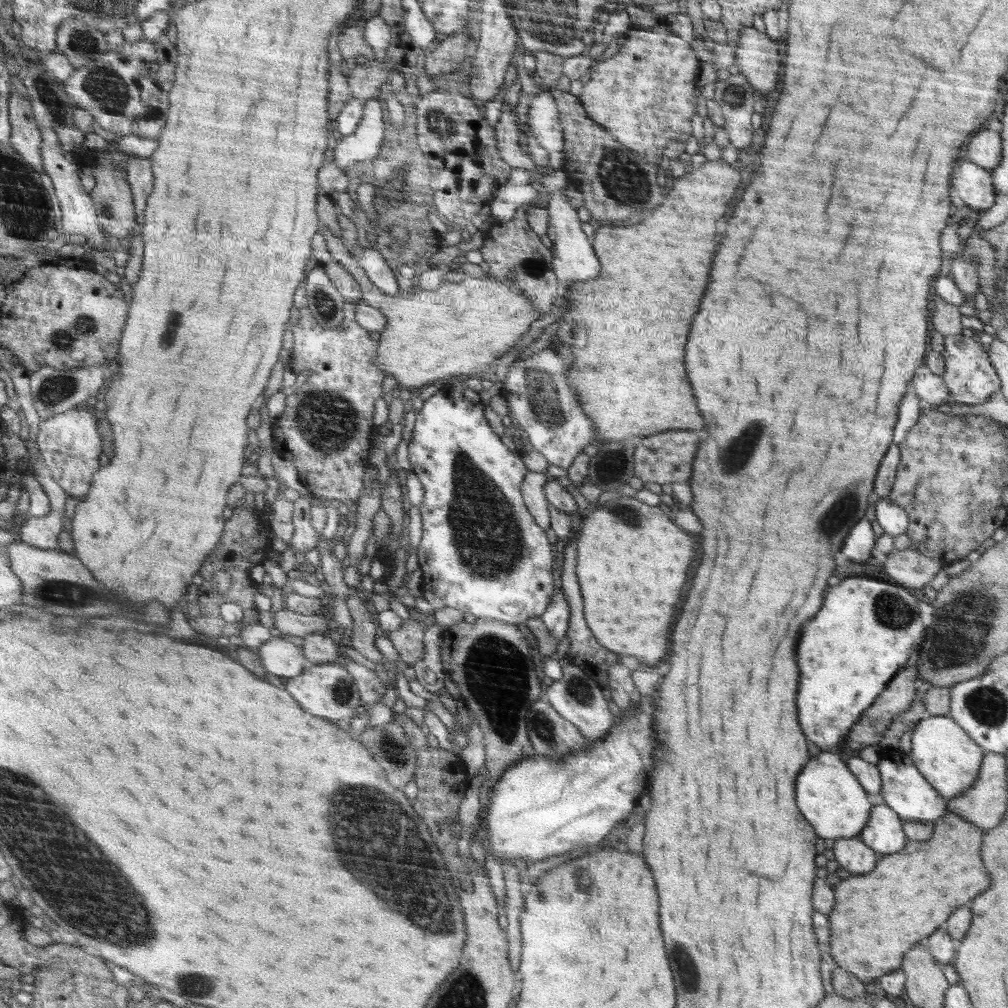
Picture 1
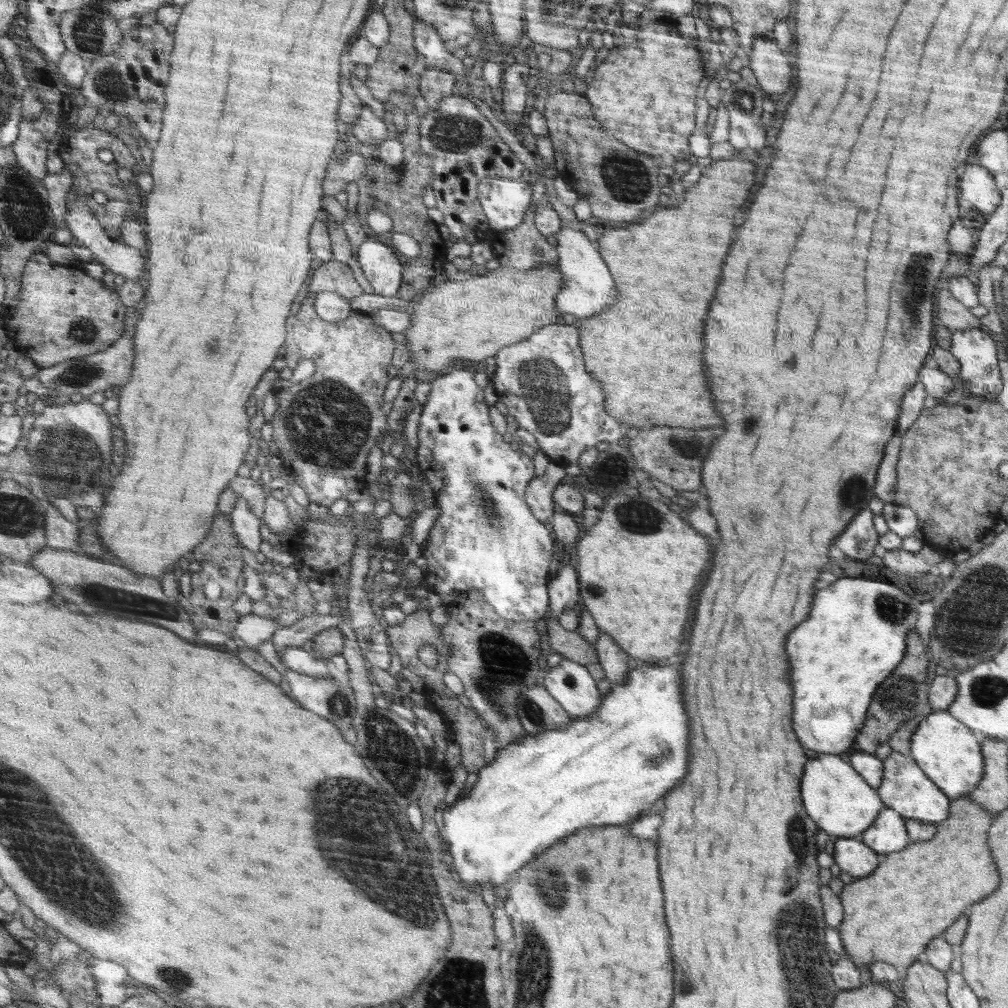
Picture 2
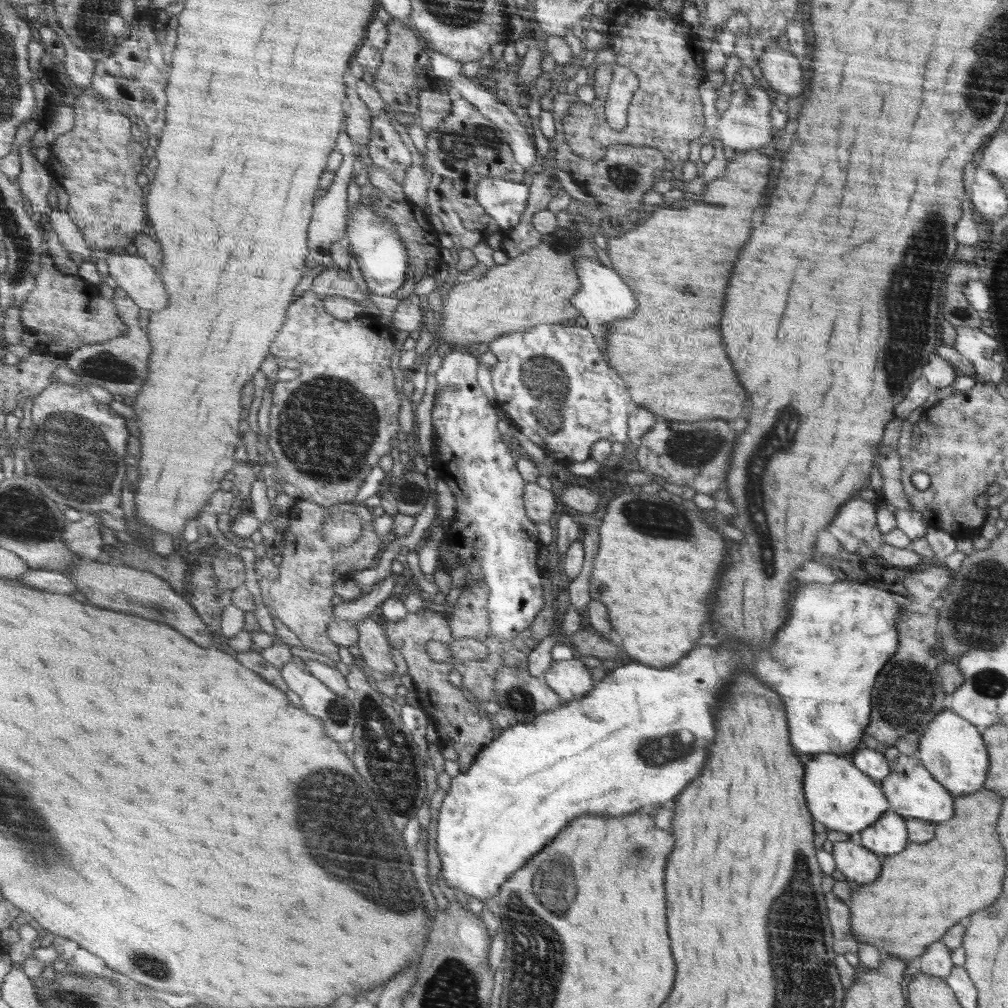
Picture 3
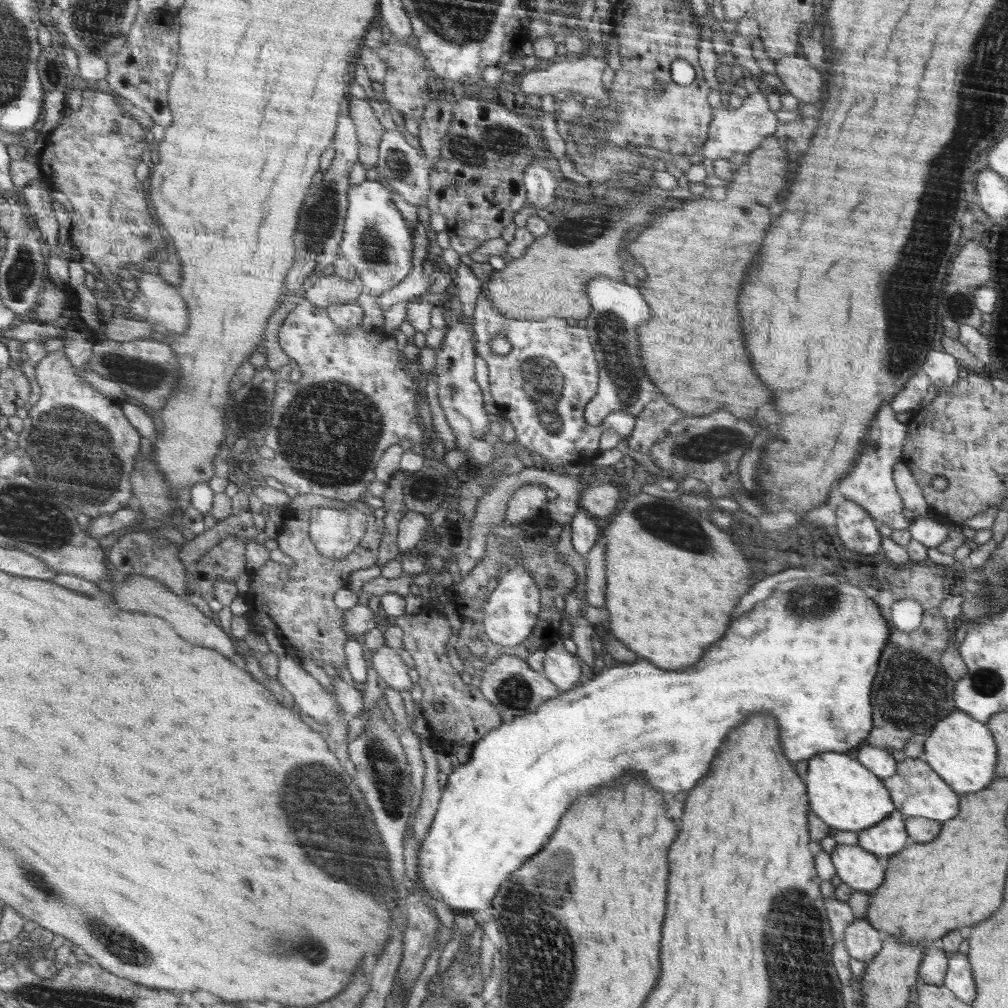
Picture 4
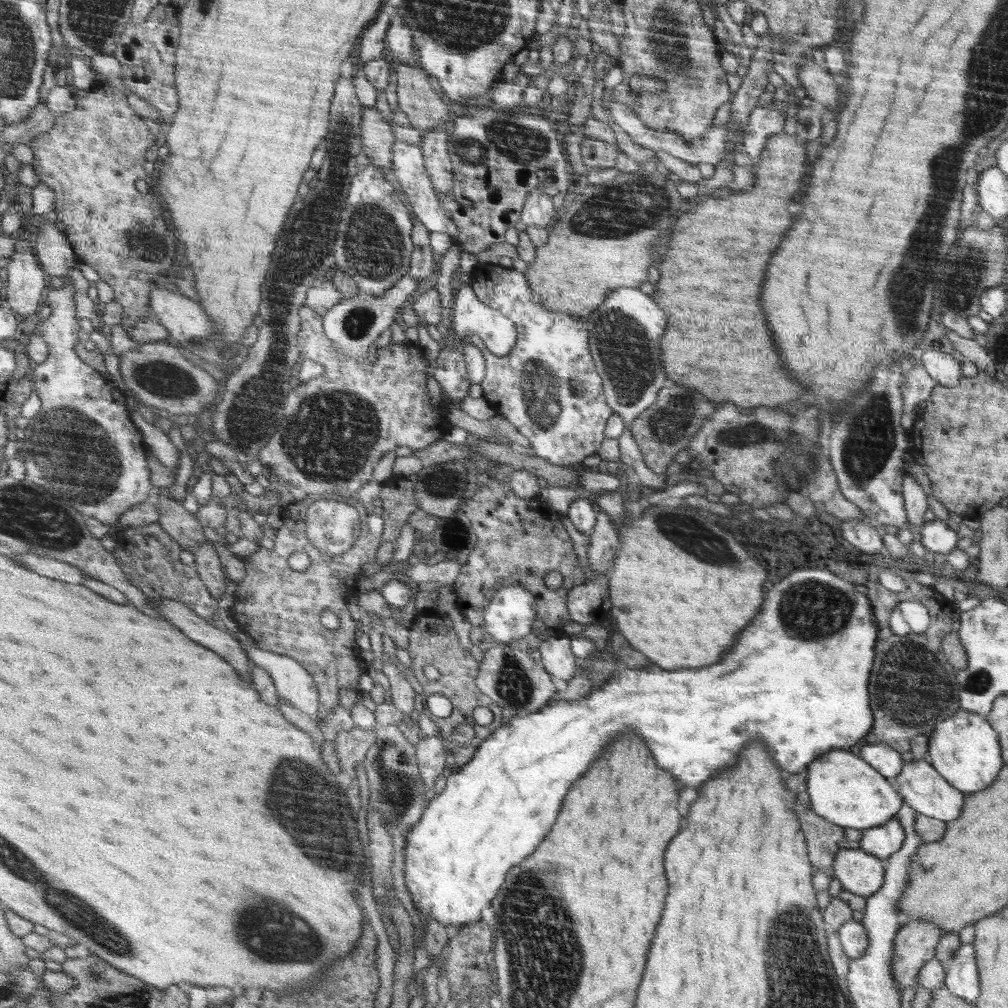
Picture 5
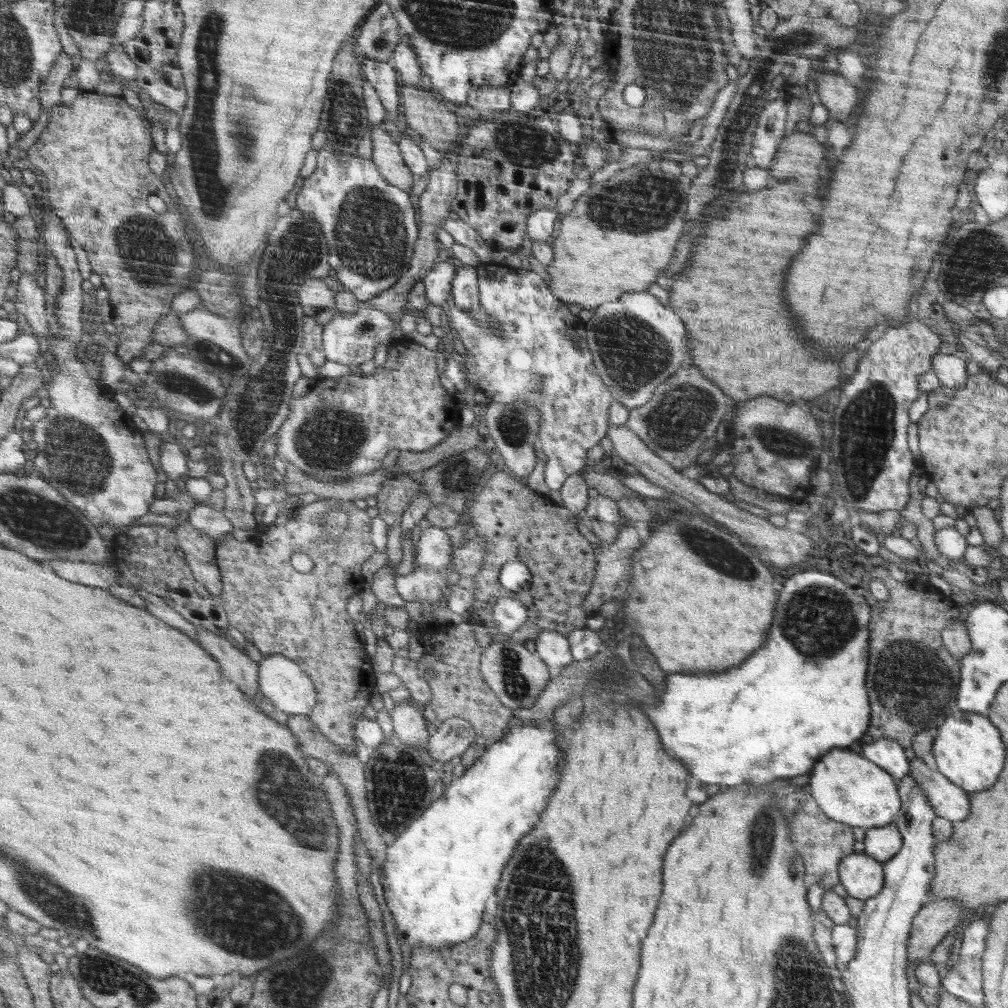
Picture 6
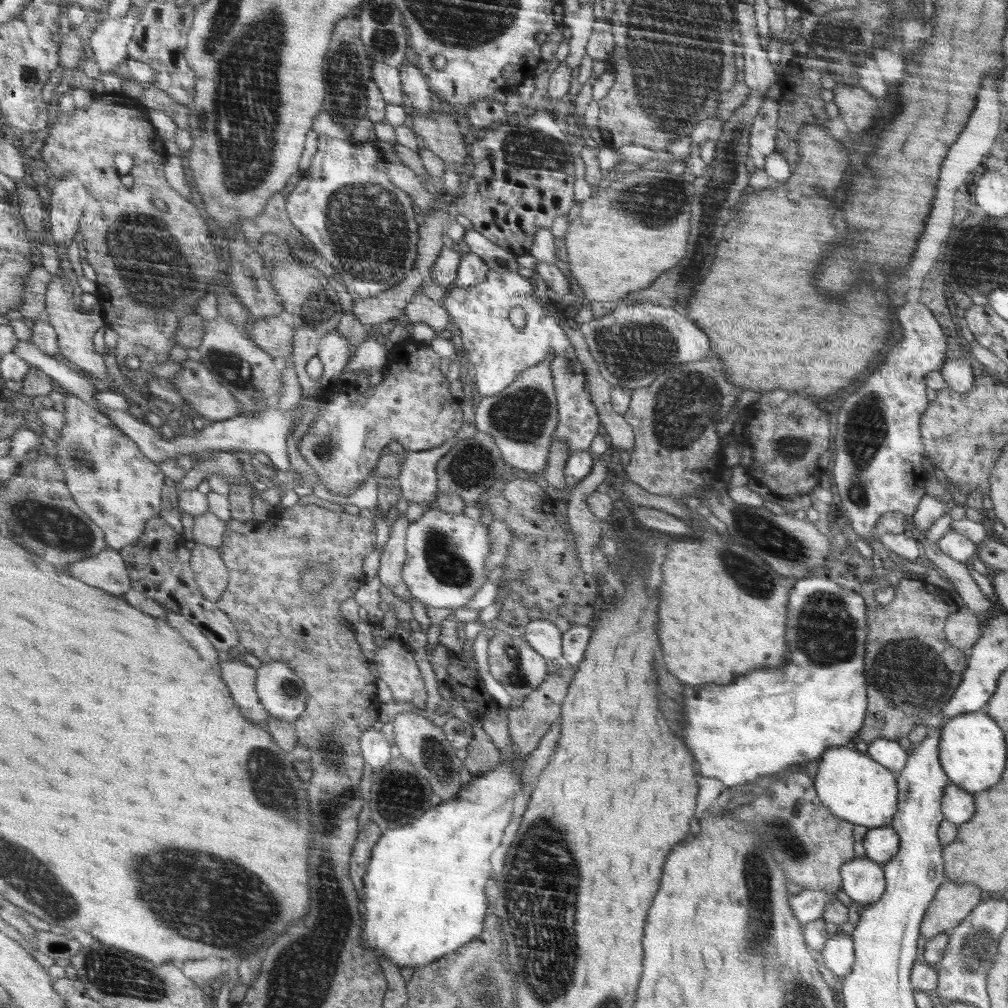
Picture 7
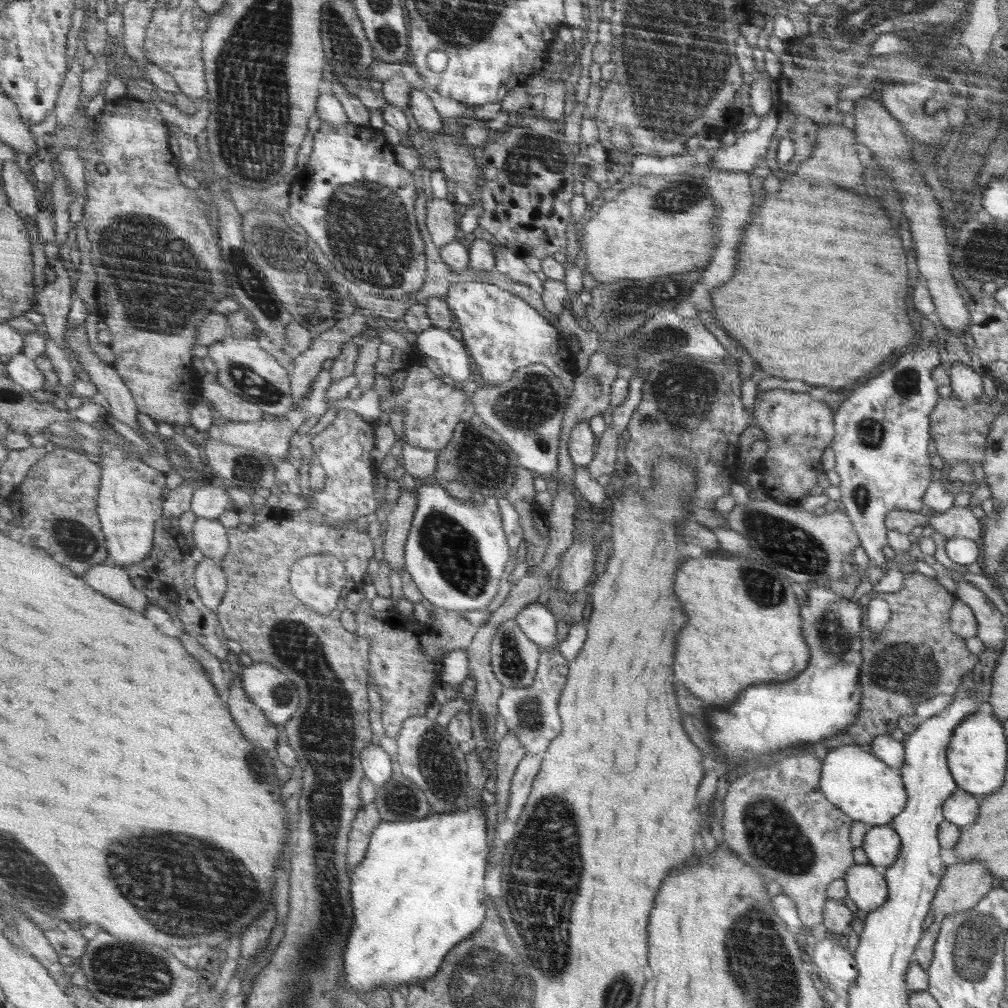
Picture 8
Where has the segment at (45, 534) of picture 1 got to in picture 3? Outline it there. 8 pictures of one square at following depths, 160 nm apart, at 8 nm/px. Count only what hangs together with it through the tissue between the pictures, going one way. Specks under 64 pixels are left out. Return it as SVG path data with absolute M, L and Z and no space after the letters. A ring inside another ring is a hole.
M88 513L78 521L66 523L62 537L74 553L80 554L82 558L98 560L103 552L103 542L99 534L102 525L96 513Z

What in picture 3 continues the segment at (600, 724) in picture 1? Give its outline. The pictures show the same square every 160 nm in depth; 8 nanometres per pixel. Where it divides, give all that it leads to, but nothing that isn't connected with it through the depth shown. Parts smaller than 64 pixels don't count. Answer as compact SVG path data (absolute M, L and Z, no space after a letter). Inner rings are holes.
M579 657L553 661L542 678L561 697L562 702L586 697L599 683L594 680L594 672L590 672L590 664Z

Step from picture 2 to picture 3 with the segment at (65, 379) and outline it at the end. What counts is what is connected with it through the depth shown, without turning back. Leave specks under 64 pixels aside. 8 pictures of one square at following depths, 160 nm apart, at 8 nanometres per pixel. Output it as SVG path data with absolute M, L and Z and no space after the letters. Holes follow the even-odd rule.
M115 288L113 303L117 305L117 312L126 325L128 330L117 339L112 339L104 344L92 344L90 346L77 348L67 354L66 366L77 376L78 385L88 388L89 384L101 386L114 394L123 396L136 396L136 392L142 388L144 378L146 378L146 366L148 366L148 354L151 348L148 346L147 333L140 329L138 323L139 306L122 290Z

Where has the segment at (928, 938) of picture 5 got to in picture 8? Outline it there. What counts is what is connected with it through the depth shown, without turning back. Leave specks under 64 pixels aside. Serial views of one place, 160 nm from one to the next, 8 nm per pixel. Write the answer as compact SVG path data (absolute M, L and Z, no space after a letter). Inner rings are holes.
M983 862L947 865L929 912L936 920L974 908L996 885L996 878Z

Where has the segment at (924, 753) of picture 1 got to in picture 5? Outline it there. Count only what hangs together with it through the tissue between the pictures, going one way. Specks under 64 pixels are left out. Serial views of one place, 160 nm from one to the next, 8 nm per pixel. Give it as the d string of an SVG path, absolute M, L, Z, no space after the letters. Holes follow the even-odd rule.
M960 709L960 712L939 722L928 737L929 752L926 758L942 778L965 794L988 788L1005 765L997 732L985 716Z

